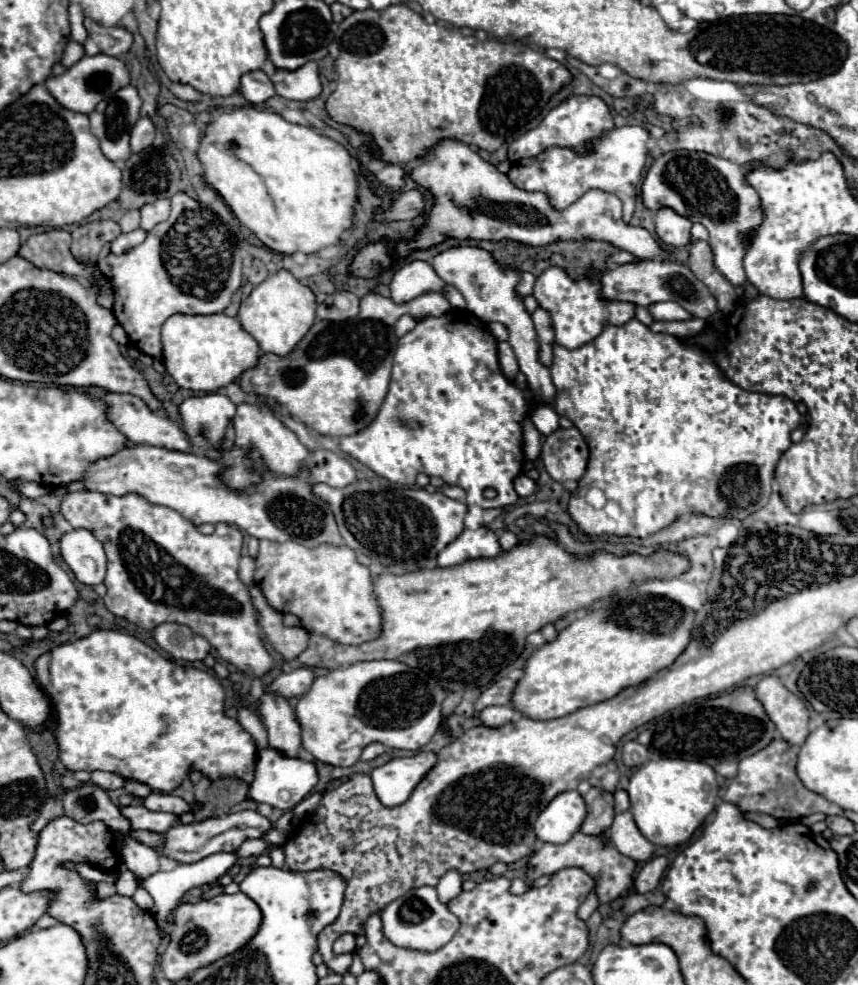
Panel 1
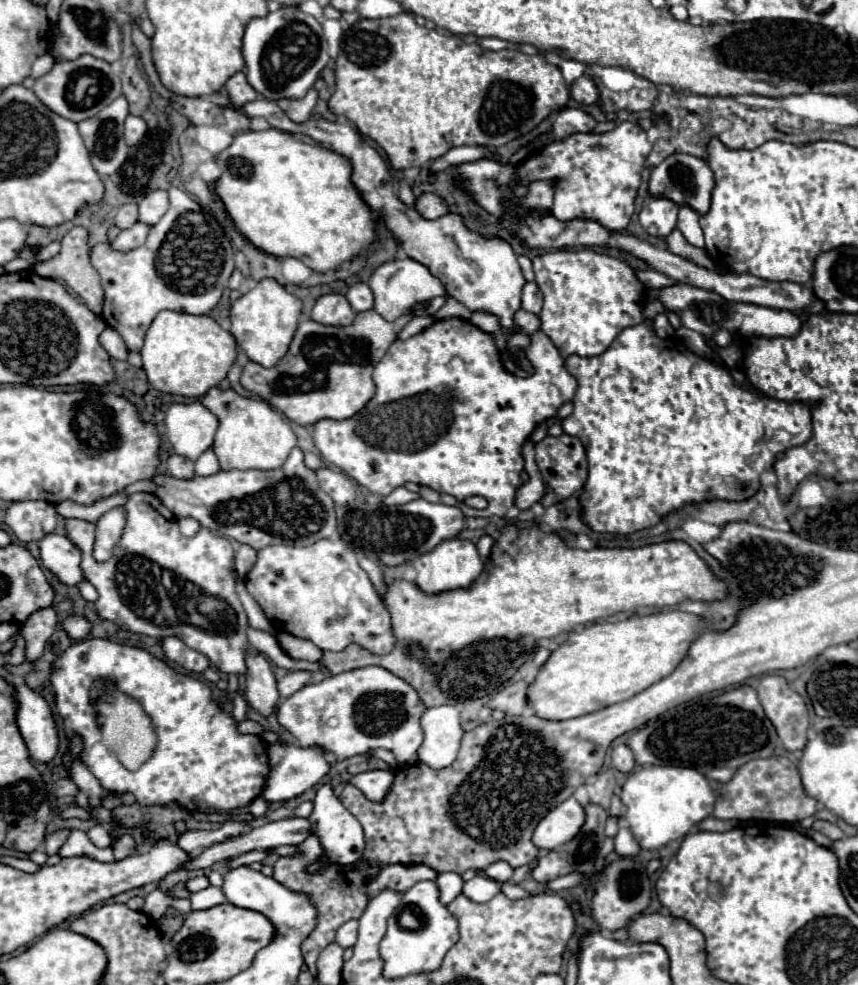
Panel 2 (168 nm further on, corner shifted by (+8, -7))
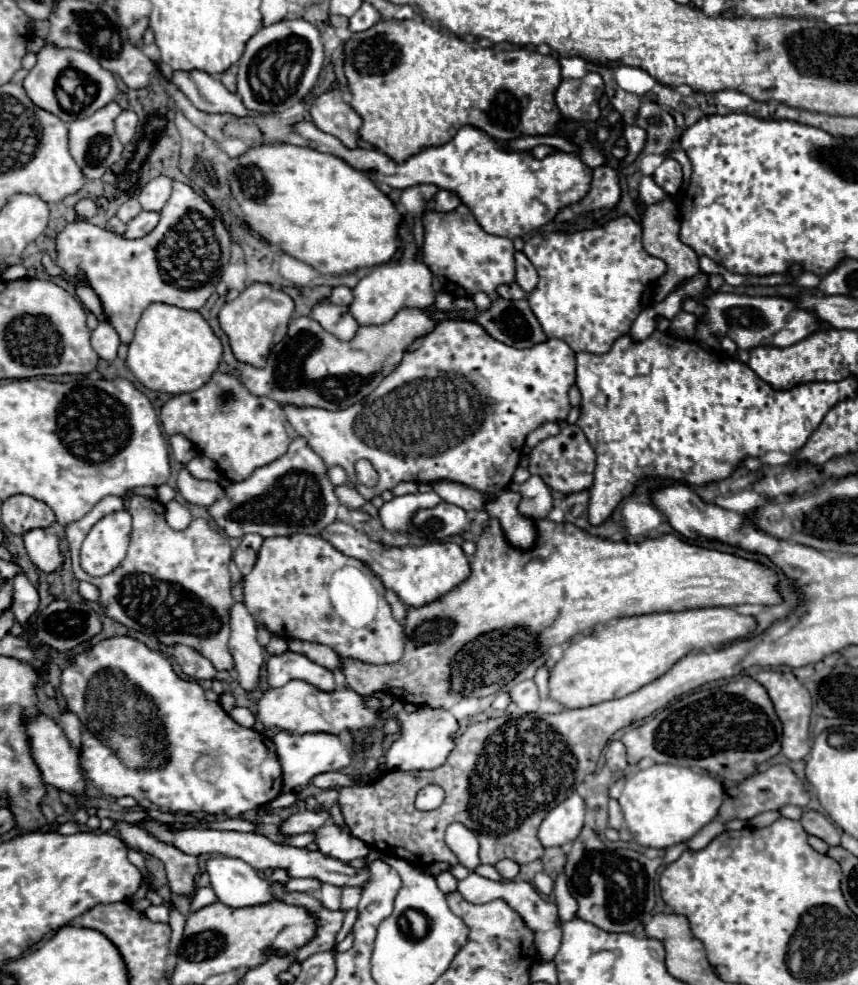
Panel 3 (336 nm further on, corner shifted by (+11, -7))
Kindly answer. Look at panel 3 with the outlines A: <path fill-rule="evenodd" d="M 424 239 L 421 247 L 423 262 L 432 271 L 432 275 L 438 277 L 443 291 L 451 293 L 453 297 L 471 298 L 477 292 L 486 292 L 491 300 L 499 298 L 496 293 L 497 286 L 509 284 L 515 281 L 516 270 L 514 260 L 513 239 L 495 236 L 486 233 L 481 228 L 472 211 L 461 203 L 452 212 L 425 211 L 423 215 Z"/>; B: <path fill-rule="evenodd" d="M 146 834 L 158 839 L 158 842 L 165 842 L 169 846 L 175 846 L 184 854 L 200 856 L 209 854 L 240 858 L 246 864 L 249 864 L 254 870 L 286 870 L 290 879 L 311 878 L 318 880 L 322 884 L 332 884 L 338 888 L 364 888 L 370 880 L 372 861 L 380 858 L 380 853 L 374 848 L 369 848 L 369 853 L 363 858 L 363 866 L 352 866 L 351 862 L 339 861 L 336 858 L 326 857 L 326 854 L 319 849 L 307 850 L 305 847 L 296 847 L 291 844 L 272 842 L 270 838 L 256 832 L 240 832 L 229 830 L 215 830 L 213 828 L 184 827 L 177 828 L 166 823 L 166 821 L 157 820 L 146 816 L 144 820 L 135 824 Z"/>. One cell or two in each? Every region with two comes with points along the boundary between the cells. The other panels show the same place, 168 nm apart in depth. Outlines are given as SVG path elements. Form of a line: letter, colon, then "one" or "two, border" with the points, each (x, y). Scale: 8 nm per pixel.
A: one
B: one

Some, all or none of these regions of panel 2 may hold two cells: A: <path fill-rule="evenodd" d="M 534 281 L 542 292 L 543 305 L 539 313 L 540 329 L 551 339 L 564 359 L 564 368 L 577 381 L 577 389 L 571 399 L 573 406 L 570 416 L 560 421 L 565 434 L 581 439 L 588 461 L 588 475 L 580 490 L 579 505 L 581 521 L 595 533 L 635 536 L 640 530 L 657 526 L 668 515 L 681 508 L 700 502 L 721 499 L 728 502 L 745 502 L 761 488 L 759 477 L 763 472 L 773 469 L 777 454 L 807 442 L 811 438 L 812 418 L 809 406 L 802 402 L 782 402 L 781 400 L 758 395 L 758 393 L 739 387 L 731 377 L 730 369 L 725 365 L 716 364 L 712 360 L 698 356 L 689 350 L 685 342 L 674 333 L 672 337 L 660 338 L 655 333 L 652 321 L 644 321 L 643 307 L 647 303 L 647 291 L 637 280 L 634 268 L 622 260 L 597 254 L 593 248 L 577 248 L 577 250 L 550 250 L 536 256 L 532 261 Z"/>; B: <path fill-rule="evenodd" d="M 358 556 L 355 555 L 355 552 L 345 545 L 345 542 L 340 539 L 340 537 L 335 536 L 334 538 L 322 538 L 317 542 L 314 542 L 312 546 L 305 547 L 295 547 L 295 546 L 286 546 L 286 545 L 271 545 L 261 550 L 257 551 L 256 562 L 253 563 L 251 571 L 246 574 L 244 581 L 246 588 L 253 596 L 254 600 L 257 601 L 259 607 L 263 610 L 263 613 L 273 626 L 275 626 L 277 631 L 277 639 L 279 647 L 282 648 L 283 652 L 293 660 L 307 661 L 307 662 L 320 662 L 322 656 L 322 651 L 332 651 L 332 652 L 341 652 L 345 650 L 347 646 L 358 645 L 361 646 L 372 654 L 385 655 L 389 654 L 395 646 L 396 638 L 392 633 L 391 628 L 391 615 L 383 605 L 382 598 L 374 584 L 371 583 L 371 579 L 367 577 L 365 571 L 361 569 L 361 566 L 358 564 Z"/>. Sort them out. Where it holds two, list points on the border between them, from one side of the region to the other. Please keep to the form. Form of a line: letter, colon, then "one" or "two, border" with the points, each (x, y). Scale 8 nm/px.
A: two, border (643, 321), (626, 327), (603, 353), (590, 356), (572, 353), (564, 359)
B: two, border (277, 632), (288, 631), (308, 639), (321, 651)

